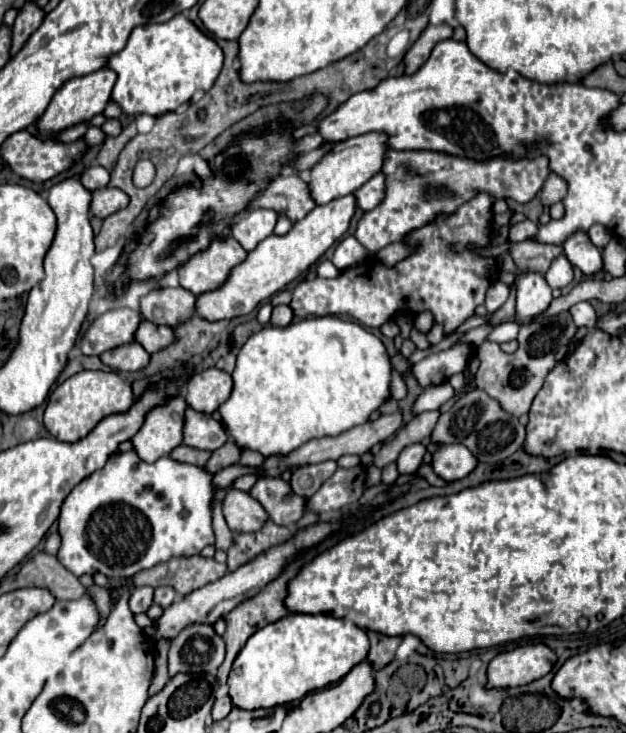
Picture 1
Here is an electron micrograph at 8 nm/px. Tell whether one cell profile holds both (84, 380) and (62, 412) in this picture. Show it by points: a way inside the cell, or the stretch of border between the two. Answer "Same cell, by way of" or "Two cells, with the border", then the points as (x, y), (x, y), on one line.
Same cell, by way of (69, 410)

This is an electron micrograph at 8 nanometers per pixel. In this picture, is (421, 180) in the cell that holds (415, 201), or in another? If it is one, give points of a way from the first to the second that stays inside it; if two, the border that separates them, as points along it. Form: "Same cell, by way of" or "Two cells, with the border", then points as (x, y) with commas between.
Same cell, by way of (416, 190)

